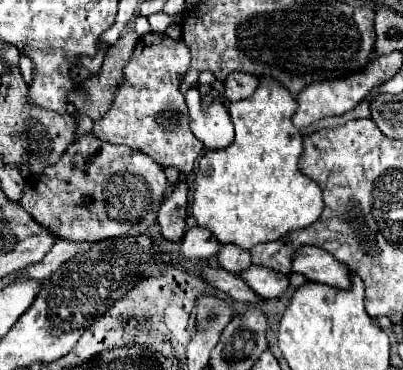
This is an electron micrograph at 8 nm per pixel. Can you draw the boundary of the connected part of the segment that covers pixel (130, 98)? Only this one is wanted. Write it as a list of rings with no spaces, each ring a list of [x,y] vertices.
[[[157,32],[141,36],[123,68],[123,82],[115,90],[115,100],[107,114],[95,122],[93,134],[105,142],[141,150],[157,164],[175,166],[189,174],[203,150],[189,128],[187,106],[179,92],[179,76],[189,70],[189,62],[189,48],[181,40]]]

